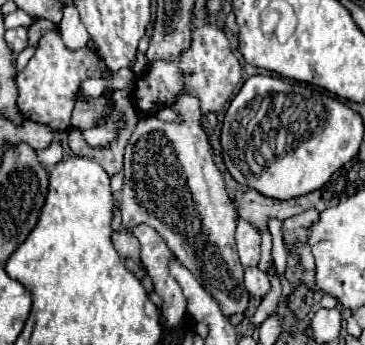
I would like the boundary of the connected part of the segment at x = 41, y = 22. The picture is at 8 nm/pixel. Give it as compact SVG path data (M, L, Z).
M44 18L34 20L34 22L26 28L26 30L28 30L28 46L36 46L38 40L40 40L40 36L42 36L46 30L52 30L52 28L56 28L56 24L50 22L50 20L44 20Z

